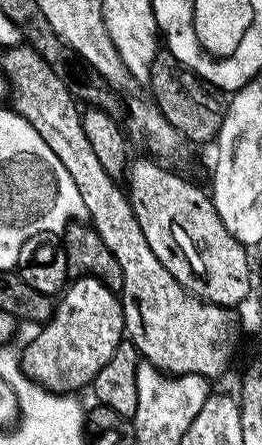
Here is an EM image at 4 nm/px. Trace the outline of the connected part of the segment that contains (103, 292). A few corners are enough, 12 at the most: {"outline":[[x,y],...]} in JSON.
{"outline":[[68,282],[20,354],[25,376],[72,394],[125,333],[121,298]]}

